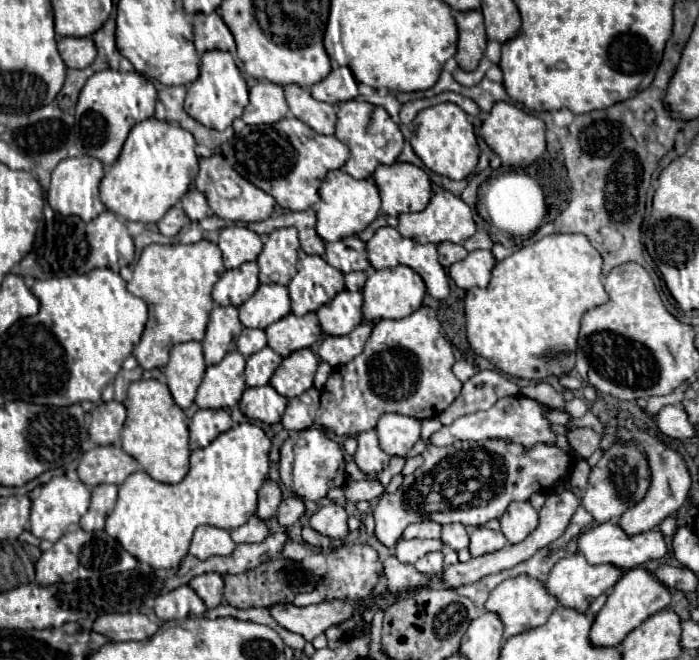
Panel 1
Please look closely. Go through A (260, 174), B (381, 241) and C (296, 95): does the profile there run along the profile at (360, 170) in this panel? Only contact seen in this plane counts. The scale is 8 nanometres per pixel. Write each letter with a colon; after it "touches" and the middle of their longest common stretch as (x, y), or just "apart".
A: touches (346, 146)
B: apart
C: touches (335, 119)

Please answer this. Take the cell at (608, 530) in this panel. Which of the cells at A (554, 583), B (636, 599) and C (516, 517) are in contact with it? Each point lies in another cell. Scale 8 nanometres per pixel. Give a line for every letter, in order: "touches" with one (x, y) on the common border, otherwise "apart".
A: touches (598, 563)
B: touches (632, 568)
C: apart

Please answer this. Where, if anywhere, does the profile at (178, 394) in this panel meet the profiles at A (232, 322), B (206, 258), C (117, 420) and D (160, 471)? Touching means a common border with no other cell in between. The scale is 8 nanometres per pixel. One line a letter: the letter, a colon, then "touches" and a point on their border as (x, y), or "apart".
A: touches (203, 353)
B: touches (176, 344)
C: apart
D: touches (172, 395)

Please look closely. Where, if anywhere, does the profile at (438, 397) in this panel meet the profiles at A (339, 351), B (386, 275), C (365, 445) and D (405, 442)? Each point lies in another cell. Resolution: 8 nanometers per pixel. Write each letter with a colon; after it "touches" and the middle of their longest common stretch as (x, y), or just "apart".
A: touches (361, 350)
B: touches (399, 318)
C: touches (364, 431)
D: touches (399, 413)

